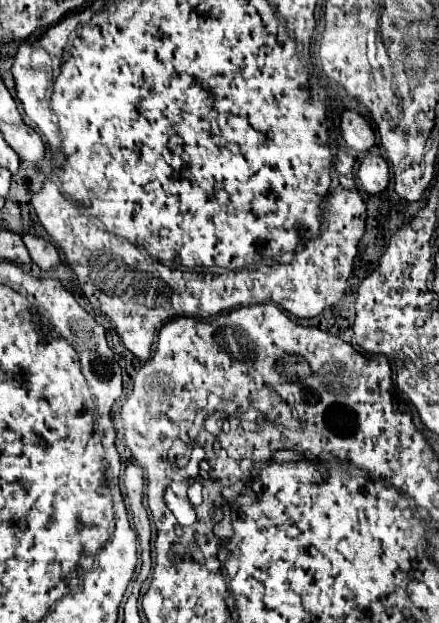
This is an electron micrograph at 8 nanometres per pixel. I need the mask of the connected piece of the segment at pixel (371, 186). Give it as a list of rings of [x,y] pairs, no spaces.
[[[366,153],[358,169],[358,185],[362,187],[362,191],[366,195],[378,195],[388,187],[388,181],[388,163],[376,153]]]

